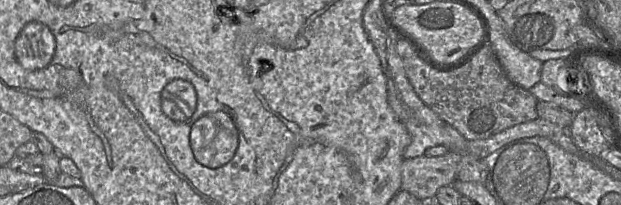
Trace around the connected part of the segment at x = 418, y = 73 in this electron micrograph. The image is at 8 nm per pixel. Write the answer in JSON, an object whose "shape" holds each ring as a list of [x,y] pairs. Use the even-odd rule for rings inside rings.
{"shape":[[[398,39],[396,50],[419,98],[468,141],[486,139],[538,118],[537,98],[508,79],[491,45],[484,47],[469,63],[451,72],[430,67],[404,40]]]}

